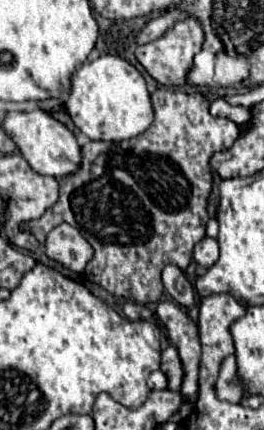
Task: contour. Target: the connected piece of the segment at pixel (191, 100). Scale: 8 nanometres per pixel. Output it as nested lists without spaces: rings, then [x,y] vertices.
[[[157,88],[151,94],[151,102],[155,120],[143,134],[121,142],[87,142],[81,148],[83,164],[79,172],[61,178],[61,200],[57,200],[41,218],[21,226],[41,244],[53,226],[61,222],[75,226],[95,250],[95,258],[85,268],[85,280],[103,286],[109,294],[123,296],[125,300],[137,304],[159,302],[163,296],[161,270],[167,264],[173,264],[183,272],[191,264],[193,246],[205,236],[205,224],[209,220],[207,202],[213,186],[209,160],[215,152],[229,150],[239,138],[239,130],[233,122],[209,114],[211,100],[201,92],[187,94]]]

